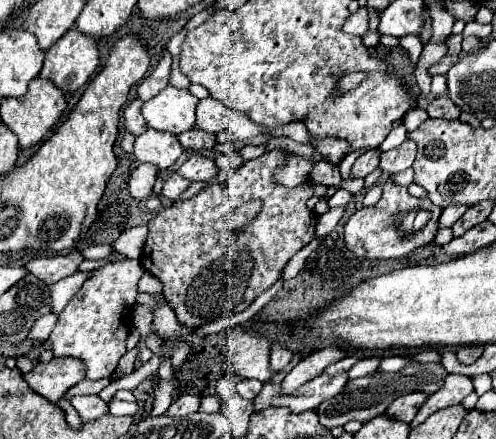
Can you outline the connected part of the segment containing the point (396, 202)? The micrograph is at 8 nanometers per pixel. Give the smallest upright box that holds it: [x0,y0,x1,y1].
[345,180,441,258]

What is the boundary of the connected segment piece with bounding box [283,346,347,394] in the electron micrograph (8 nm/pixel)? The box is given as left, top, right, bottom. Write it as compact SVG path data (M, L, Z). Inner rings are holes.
M325 346L321 350L315 350L313 354L305 356L283 380L283 392L293 394L299 386L309 382L311 378L319 376L327 366L343 360L347 356L347 350L339 350L339 346Z

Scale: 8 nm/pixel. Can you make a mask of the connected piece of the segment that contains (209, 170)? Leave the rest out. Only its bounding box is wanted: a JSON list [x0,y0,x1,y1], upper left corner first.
[177,154,219,182]

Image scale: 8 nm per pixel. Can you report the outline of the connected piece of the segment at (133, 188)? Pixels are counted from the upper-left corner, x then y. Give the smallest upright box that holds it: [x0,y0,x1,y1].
[127,164,157,200]

